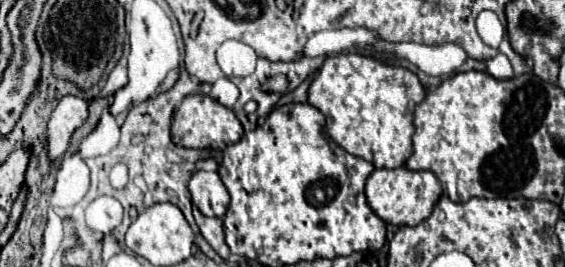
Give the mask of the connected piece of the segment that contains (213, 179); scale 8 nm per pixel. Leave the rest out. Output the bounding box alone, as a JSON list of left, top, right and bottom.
[189,171,229,217]

